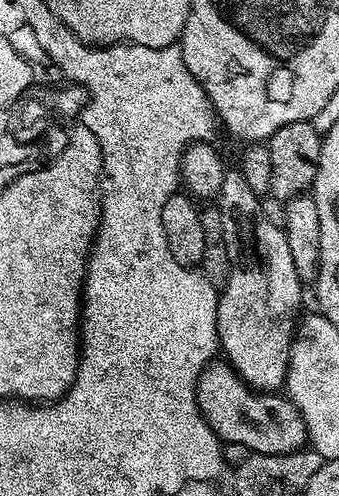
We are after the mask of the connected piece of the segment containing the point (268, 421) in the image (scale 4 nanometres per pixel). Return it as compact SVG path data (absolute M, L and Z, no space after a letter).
M215 359L205 366L197 383L197 405L201 414L220 440L229 445L247 447L246 450L261 454L280 455L298 452L296 445L265 445L269 433L283 429L284 420L276 414L267 413L268 396L253 390L245 384L235 369L221 359Z

